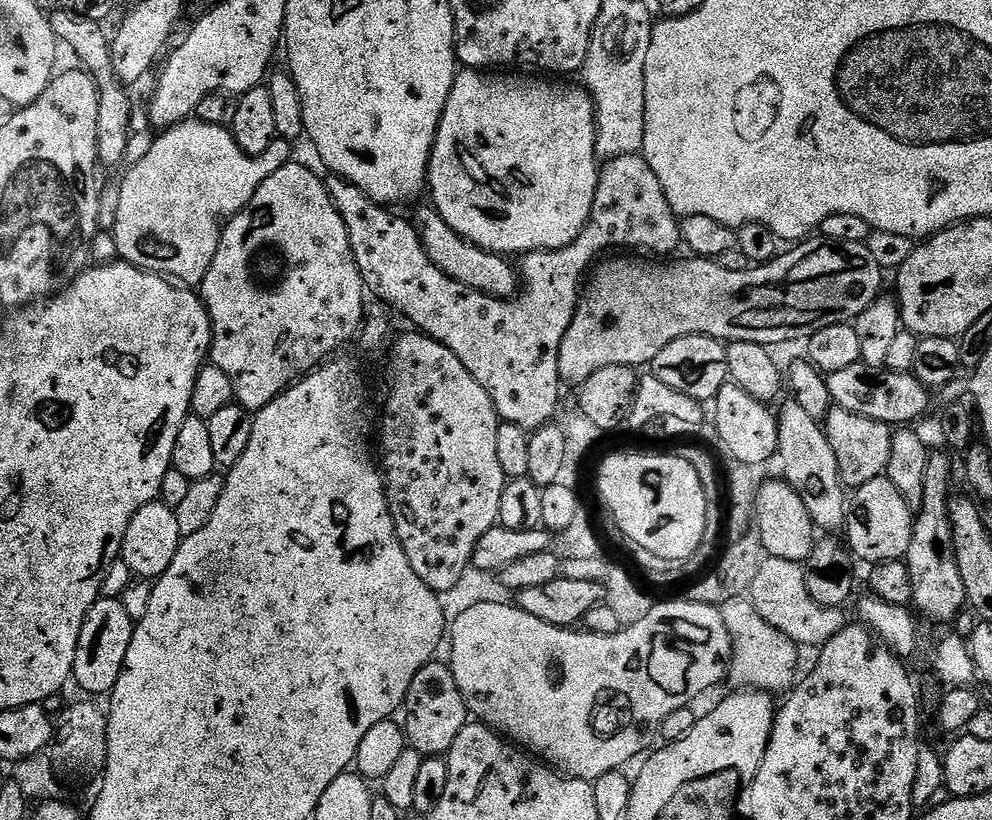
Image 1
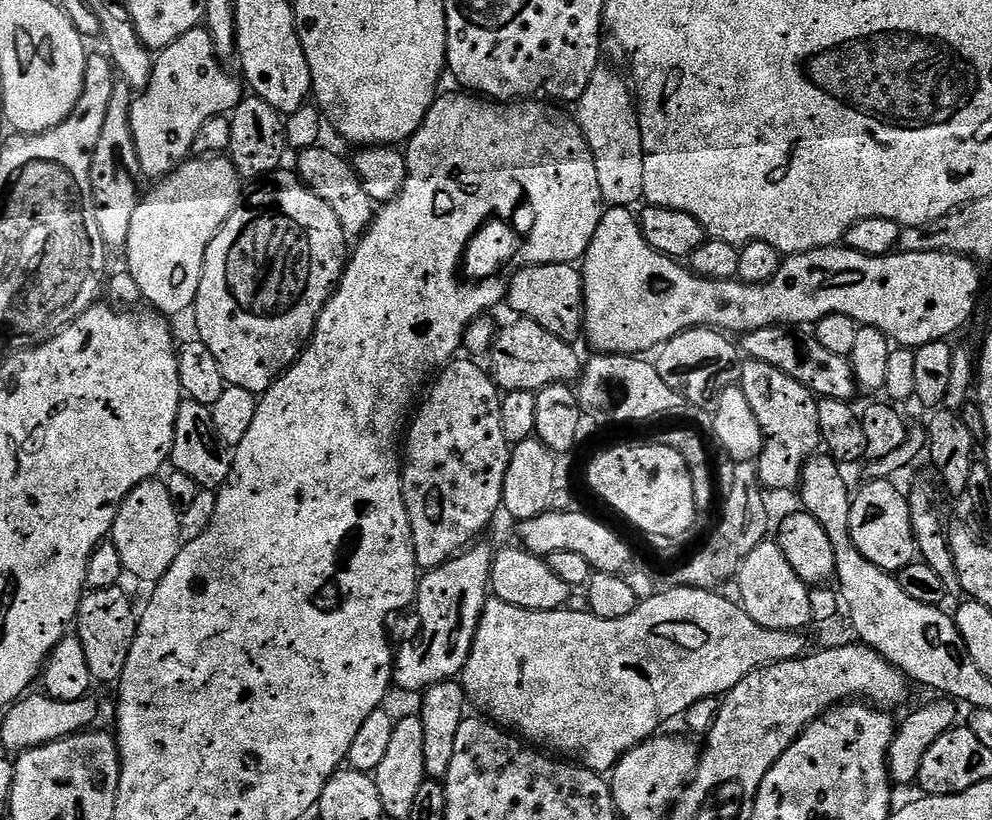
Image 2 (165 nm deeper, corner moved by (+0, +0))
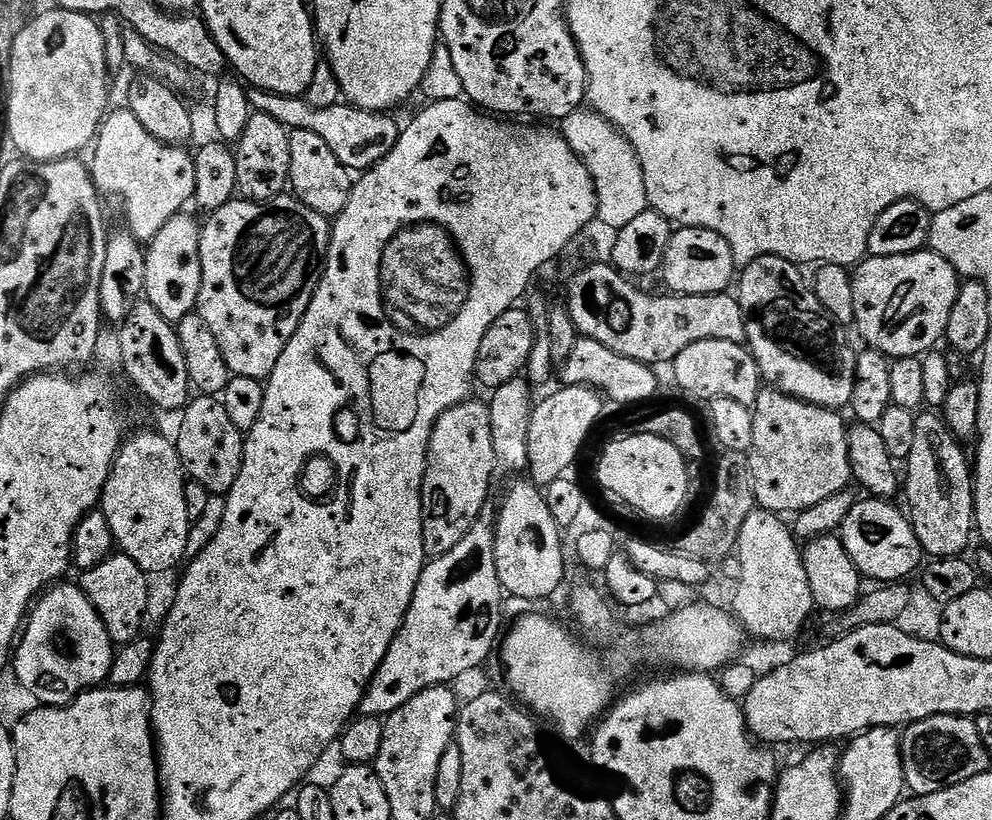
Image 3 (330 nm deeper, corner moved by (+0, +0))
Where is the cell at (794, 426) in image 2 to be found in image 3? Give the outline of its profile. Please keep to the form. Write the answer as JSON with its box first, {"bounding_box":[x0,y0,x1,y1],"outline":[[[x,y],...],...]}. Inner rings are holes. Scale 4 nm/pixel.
{"bounding_box":[746,386,853,514],"outline":[[[771,386],[765,387],[752,408],[754,438],[746,455],[752,471],[752,489],[761,509],[795,514],[853,483],[848,457],[849,425],[839,411],[808,404]]]}

